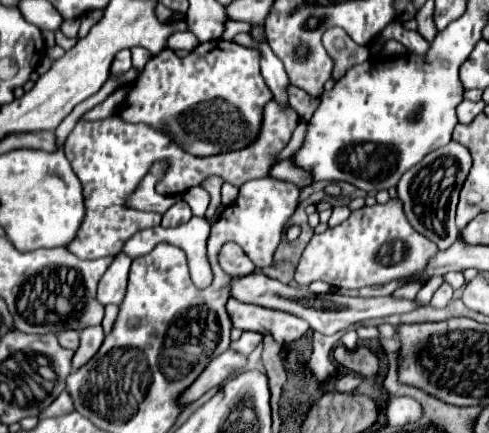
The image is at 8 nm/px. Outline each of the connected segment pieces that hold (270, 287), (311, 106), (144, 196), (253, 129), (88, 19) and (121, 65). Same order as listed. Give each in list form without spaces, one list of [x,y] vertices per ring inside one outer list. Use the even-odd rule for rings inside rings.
[[[261,272],[231,278],[231,296],[241,300],[241,302],[249,302],[249,304],[257,304],[257,306],[283,310],[283,312],[291,312],[295,316],[301,316],[311,324],[311,328],[315,332],[321,332],[321,334],[335,334],[339,330],[351,328],[351,326],[359,324],[359,322],[365,322],[365,320],[385,318],[385,316],[391,316],[391,314],[405,314],[405,312],[413,312],[413,310],[421,308],[421,304],[417,300],[395,298],[393,294],[377,296],[377,298],[353,298],[353,296],[341,296],[337,292],[313,294],[305,286],[295,286],[293,288],[293,286],[283,284],[275,278],[269,278]]]
[[[289,86],[287,88],[287,96],[289,96],[289,106],[297,110],[297,114],[301,116],[301,120],[309,120],[319,104],[319,98],[311,98],[309,94],[305,94],[301,88],[297,86]]]
[[[157,161],[145,180],[141,180],[141,184],[135,188],[133,196],[129,196],[129,206],[137,208],[137,210],[153,210],[163,214],[169,206],[173,206],[177,200],[181,200],[179,196],[161,196],[155,191],[156,184],[162,179],[167,163],[165,161]]]
[[[213,40],[199,44],[183,58],[169,48],[153,56],[119,106],[119,116],[135,124],[145,122],[161,132],[167,130],[193,156],[213,156],[251,144],[261,128],[263,106],[271,98],[259,72],[257,50],[235,42]]]
[[[93,10],[93,12],[87,12],[85,16],[81,16],[81,30],[79,30],[79,38],[87,36],[89,28],[95,26],[95,24],[101,20],[101,16],[103,16],[103,10]]]
[[[121,50],[111,66],[111,74],[123,74],[125,70],[131,68],[131,52],[129,50]]]

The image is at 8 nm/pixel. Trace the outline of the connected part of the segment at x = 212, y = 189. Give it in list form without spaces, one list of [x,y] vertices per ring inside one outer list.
[[[209,176],[209,178],[205,178],[203,182],[201,182],[201,186],[209,192],[209,196],[211,196],[211,206],[209,206],[209,210],[211,212],[215,212],[215,206],[219,206],[219,190],[221,190],[221,186],[223,186],[223,178],[221,176]]]

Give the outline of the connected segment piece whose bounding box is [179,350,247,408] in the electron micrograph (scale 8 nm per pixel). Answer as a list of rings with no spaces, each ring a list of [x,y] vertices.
[[[227,350],[221,356],[215,356],[207,364],[207,368],[199,374],[199,378],[185,392],[181,392],[181,402],[179,402],[181,408],[185,408],[187,404],[201,398],[209,388],[213,388],[217,384],[223,384],[235,372],[243,370],[245,362],[247,362],[247,356],[243,356],[239,352],[233,352],[233,350]]]

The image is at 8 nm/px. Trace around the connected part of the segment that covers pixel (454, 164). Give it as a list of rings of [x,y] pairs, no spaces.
[[[451,140],[447,146],[437,148],[437,152],[427,154],[419,164],[407,170],[397,184],[399,200],[403,202],[403,210],[409,224],[417,232],[433,240],[439,246],[439,250],[449,248],[453,240],[457,240],[459,228],[455,226],[455,206],[469,170],[471,170],[469,150],[463,144]]]

